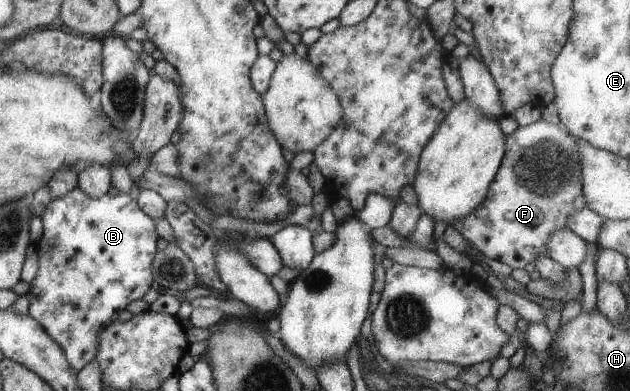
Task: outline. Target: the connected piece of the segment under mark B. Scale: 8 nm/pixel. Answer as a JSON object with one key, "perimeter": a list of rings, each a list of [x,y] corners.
{"perimeter":[[[79,188],[71,190],[65,197],[53,200],[47,203],[45,210],[40,216],[42,222],[42,236],[35,243],[37,252],[38,268],[35,278],[29,283],[30,288],[25,294],[28,299],[28,315],[31,316],[45,330],[45,333],[51,337],[62,349],[68,361],[69,367],[76,373],[83,365],[92,359],[94,353],[98,350],[97,333],[106,325],[117,319],[117,316],[127,304],[133,300],[139,300],[140,297],[150,288],[152,282],[151,262],[154,253],[157,251],[155,243],[159,238],[155,231],[154,221],[139,209],[137,202],[131,198],[130,194],[116,194],[109,197],[103,194],[98,198],[87,197]]]}

